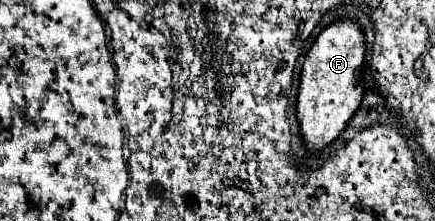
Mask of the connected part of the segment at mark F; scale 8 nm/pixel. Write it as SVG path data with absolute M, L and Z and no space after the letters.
M341 17L327 25L313 47L309 49L303 69L297 97L297 119L301 135L311 151L321 151L345 129L347 121L359 109L365 95L365 33L357 21Z

